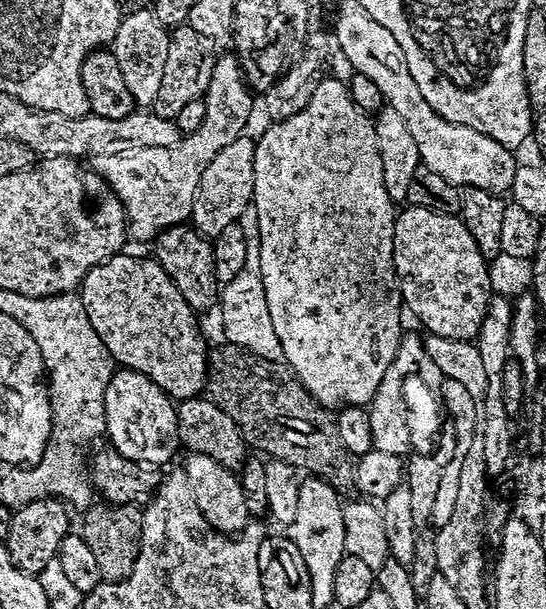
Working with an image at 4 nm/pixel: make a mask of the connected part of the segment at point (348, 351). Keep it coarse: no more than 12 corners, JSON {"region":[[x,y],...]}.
{"region":[[326,77],[255,143],[284,362],[373,402],[401,344],[374,120]]}

